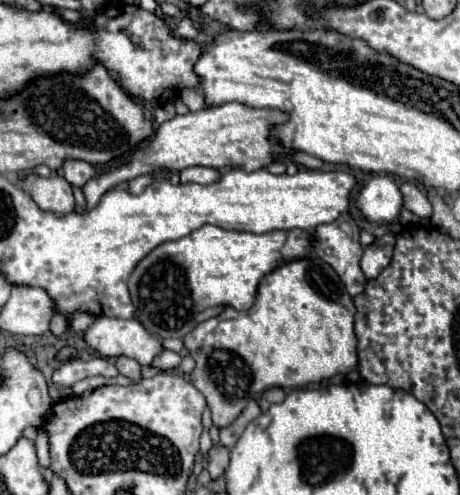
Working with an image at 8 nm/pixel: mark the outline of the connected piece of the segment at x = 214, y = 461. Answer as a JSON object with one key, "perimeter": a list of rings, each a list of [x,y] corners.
{"perimeter":[[[212,445],[212,449],[208,451],[208,471],[212,479],[224,475],[224,467],[228,465],[228,455],[230,453],[224,445]]]}

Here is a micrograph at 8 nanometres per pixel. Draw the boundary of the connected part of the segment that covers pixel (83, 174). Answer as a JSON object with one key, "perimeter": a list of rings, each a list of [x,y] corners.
{"perimeter":[[[66,159],[64,165],[62,165],[62,169],[64,169],[66,181],[72,183],[72,185],[76,185],[76,187],[82,187],[96,173],[90,163],[80,161],[80,159]]]}

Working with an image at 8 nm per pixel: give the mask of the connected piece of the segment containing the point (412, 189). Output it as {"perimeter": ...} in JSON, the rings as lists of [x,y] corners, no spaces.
{"perimeter":[[[402,181],[400,191],[404,195],[404,207],[408,211],[412,211],[414,215],[424,217],[424,219],[432,217],[432,205],[426,199],[426,195],[420,189],[416,189],[416,183],[414,181]]]}

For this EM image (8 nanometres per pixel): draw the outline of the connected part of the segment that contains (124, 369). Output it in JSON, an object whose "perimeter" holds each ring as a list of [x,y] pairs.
{"perimeter":[[[118,357],[116,359],[116,367],[118,367],[118,371],[122,375],[130,377],[134,383],[140,381],[140,365],[134,359],[130,359],[130,357]]]}

